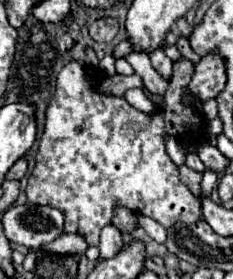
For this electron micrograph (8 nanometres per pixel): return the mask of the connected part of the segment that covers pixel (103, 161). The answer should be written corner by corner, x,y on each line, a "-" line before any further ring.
188,59
176,61
174,75
166,91
166,103
162,103
162,107
156,109
154,115
146,115
134,109
124,97
100,93
96,89
96,81
92,79
94,73
90,69
74,61
68,63
58,75
56,93
46,109
46,125
36,153
36,167
26,187
28,201
34,205
50,205
60,209
64,213
64,231
84,235
88,245
98,245
100,231
112,221
116,205
124,205
130,211
140,209
140,213
156,219
166,229
170,229
174,223
196,223
200,219
200,201
180,181
178,167
170,161
164,149
166,133
176,139
188,141
200,137
202,131
202,141
206,141
206,131
202,127
202,119
196,107
182,103
182,93
188,89
194,73
192,69
194,65

